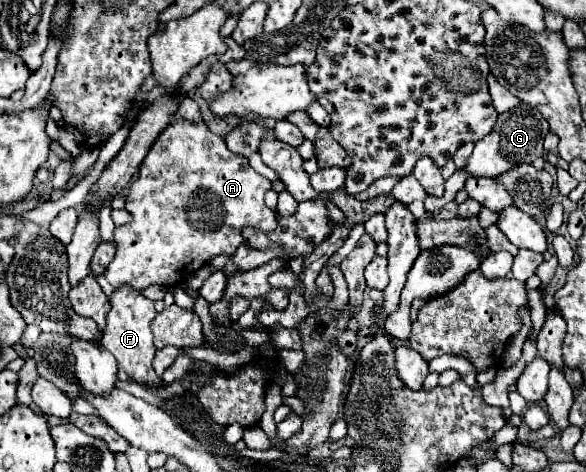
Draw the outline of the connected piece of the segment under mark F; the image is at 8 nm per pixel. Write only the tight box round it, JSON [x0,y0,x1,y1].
[98,285,164,387]

